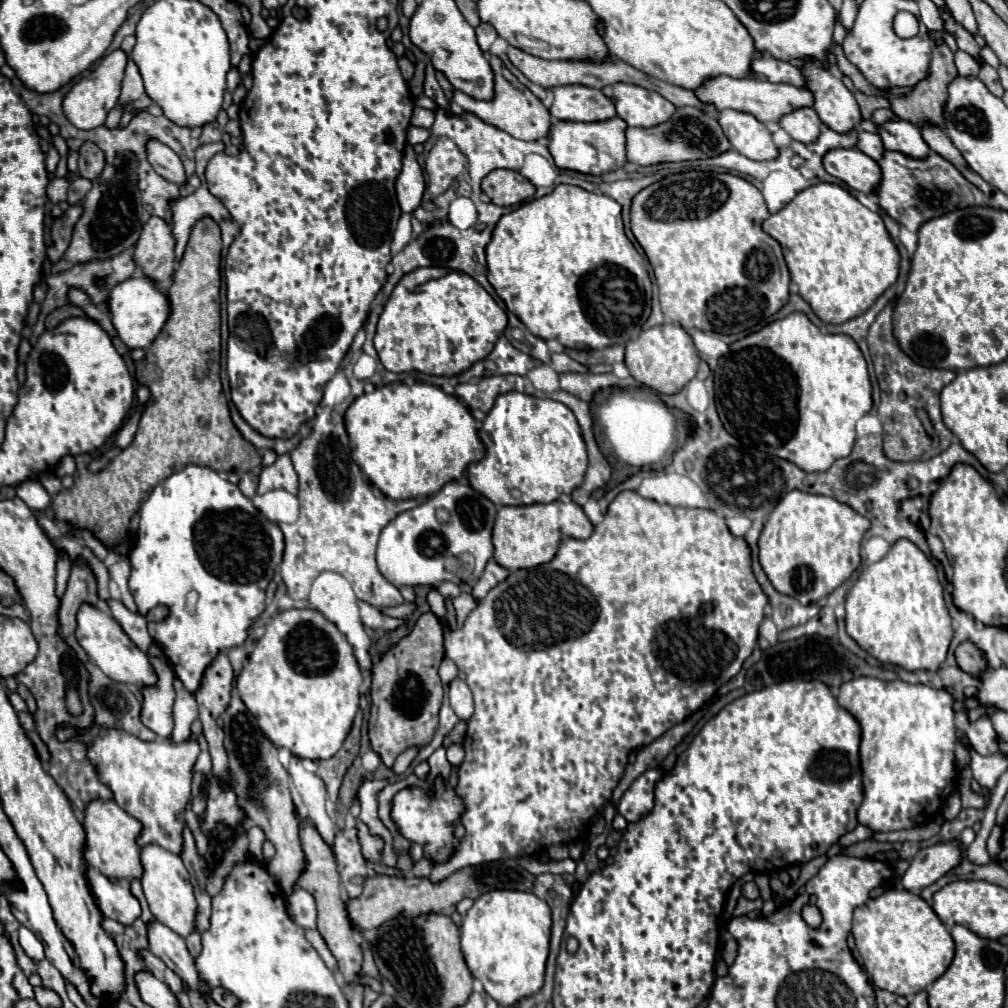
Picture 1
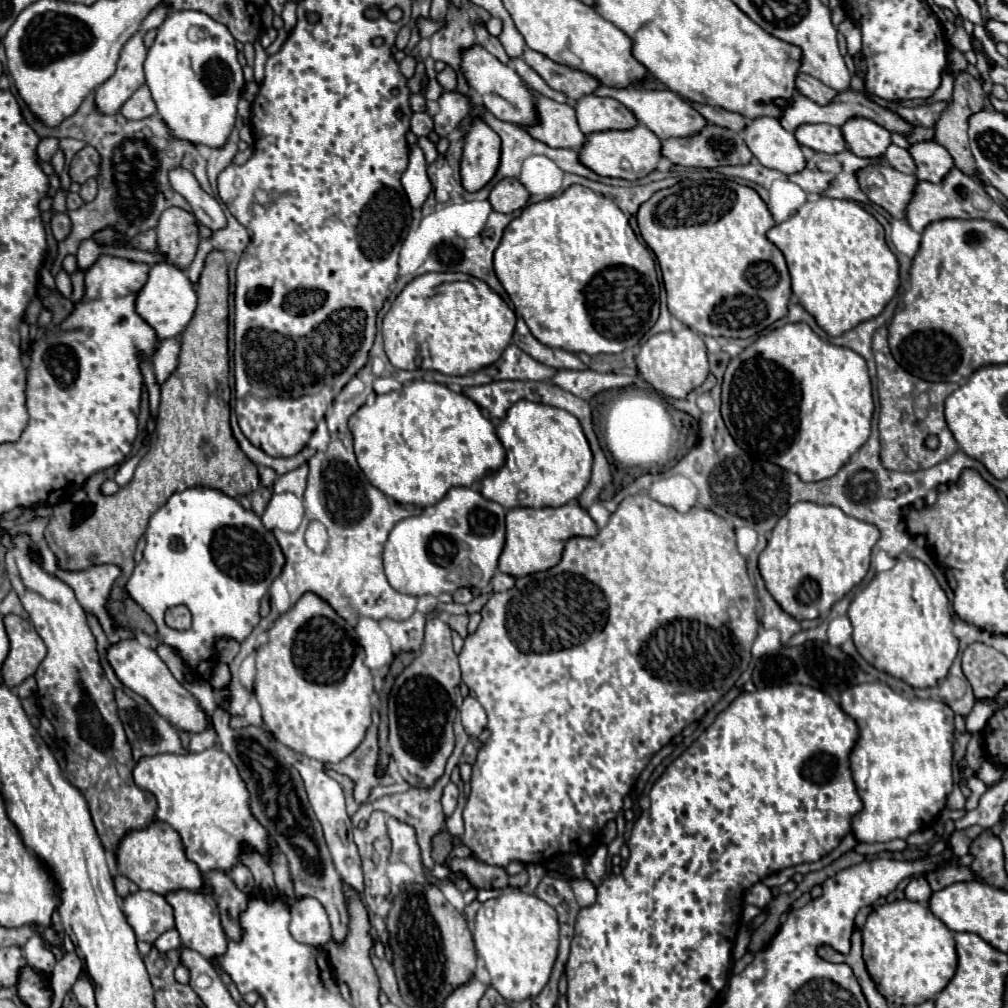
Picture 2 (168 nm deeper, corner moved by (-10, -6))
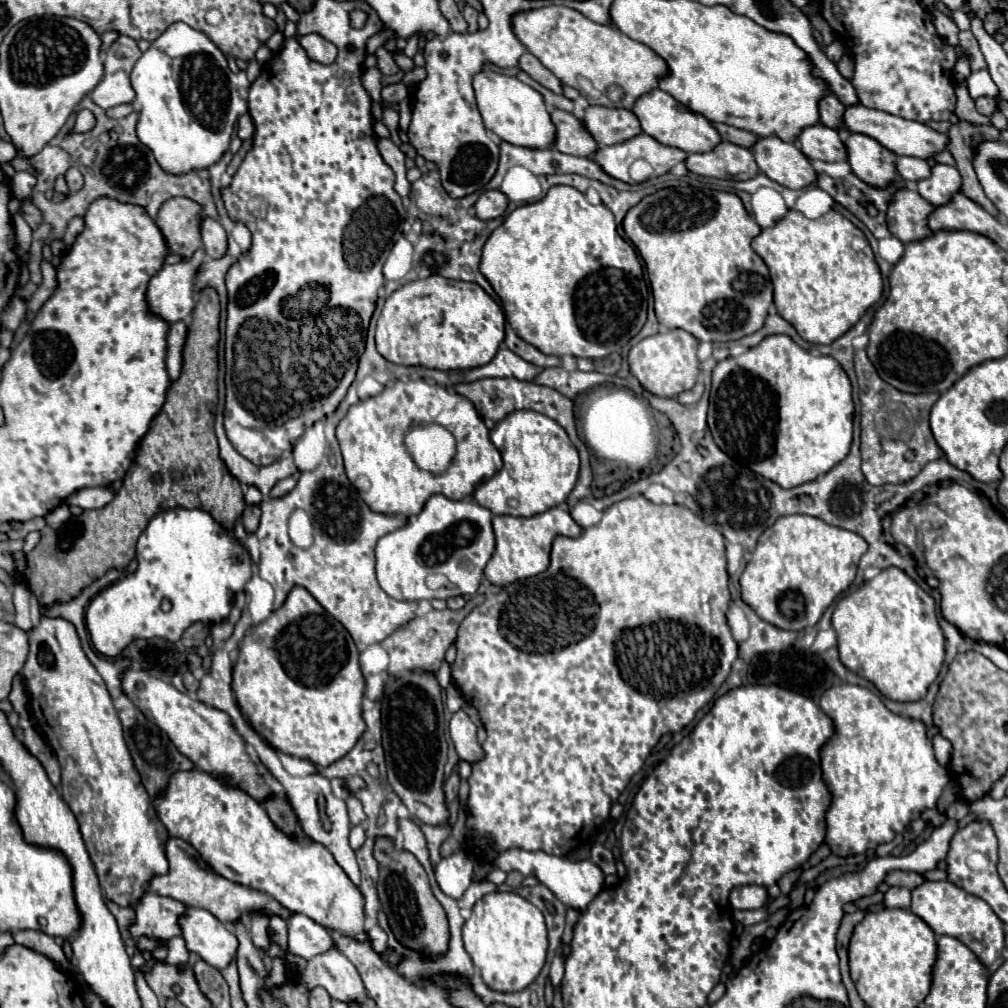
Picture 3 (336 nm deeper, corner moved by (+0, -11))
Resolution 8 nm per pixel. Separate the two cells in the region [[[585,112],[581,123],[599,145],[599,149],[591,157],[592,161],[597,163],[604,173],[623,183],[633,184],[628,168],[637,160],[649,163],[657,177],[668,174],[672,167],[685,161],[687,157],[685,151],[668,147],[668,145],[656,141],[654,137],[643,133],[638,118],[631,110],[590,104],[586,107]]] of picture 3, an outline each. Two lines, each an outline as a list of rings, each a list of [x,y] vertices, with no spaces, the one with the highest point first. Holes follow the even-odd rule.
[[[590,104],[585,112],[581,123],[599,147],[623,143],[642,133],[631,110]]]
[[[642,132],[623,143],[599,147],[591,159],[610,177],[633,184],[628,168],[635,161],[649,163],[657,177],[668,174],[672,167],[685,161],[686,157],[685,151],[668,147]]]

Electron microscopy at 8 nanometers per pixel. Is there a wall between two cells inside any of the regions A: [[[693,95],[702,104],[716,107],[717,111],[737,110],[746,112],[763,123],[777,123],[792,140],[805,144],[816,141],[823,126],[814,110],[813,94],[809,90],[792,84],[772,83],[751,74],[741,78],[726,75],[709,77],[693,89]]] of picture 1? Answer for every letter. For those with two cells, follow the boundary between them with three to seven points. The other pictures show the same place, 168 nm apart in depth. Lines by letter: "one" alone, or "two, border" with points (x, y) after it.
A: two, border (812, 107), (804, 105), (791, 109), (777, 123)

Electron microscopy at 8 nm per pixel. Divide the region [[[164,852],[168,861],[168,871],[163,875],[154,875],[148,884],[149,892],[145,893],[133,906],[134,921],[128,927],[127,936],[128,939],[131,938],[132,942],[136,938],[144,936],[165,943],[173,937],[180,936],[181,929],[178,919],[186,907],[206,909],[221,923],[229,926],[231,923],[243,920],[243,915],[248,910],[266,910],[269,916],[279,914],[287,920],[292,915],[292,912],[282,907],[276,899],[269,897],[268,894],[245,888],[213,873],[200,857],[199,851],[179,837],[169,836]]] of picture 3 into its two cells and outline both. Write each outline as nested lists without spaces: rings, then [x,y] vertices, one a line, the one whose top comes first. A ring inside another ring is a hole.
[[[169,836],[165,843],[164,852],[169,869],[165,874],[154,875],[150,879],[148,884],[149,892],[180,901],[186,907],[206,909],[221,923],[229,926],[231,923],[243,920],[243,915],[248,910],[266,910],[269,916],[279,914],[287,920],[292,915],[292,912],[282,907],[276,899],[269,897],[268,894],[255,891],[255,889],[245,888],[238,885],[238,883],[228,881],[221,875],[213,873],[200,857],[199,851],[196,851],[195,847],[191,847],[179,837]]]
[[[147,892],[133,906],[134,921],[128,927],[128,939],[148,937],[165,943],[181,935],[178,919],[186,909],[180,901]]]

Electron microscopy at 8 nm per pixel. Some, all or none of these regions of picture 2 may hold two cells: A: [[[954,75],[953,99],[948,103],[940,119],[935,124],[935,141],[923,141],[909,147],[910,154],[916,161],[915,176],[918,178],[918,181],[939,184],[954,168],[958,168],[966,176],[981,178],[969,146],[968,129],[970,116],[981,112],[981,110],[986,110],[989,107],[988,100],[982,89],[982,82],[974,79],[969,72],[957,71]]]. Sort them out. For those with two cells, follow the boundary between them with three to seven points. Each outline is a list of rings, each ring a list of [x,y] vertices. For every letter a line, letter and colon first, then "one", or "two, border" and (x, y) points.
A: two, border (934, 141), (937, 141), (949, 153), (955, 167)

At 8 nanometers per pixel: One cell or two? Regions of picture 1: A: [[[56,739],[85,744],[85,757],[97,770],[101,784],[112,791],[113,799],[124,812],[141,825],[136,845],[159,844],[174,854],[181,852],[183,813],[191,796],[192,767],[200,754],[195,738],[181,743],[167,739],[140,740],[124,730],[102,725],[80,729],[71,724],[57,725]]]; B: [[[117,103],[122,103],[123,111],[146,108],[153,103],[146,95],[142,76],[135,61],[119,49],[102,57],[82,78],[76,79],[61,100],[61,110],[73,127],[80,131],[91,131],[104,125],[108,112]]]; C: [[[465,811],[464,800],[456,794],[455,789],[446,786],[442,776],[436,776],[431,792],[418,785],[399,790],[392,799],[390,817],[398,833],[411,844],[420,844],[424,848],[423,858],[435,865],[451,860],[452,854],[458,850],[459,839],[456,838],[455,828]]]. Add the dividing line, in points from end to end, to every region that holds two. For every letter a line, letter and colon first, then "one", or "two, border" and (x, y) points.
A: one
B: two, border (128, 56), (120, 83), (119, 102)
C: one

